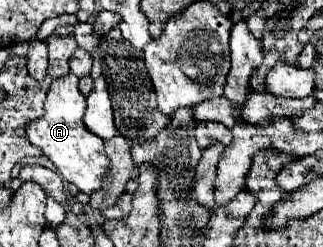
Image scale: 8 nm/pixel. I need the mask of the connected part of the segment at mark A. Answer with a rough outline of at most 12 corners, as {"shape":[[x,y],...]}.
{"shape":[[69,73],[27,127],[67,183],[91,195],[111,163],[85,129],[85,97]]}

